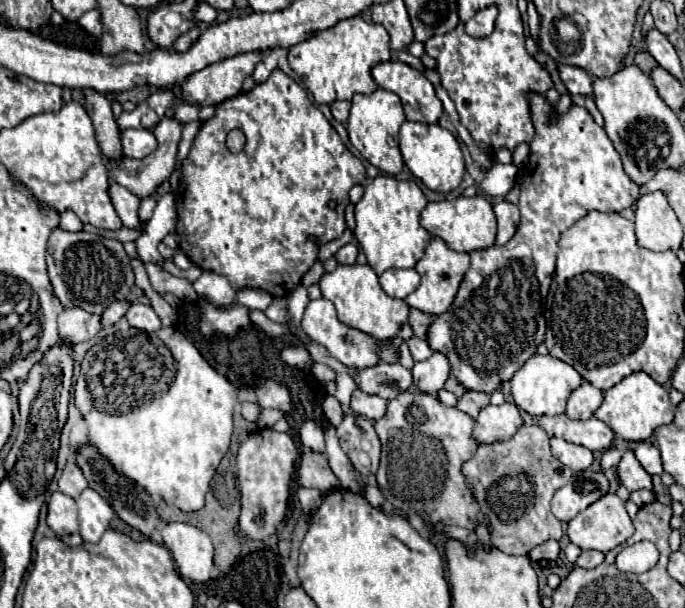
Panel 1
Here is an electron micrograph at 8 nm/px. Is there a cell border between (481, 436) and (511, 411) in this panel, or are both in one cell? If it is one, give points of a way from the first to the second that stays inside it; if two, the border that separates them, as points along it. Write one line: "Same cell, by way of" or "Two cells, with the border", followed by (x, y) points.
Same cell, by way of (497, 422)

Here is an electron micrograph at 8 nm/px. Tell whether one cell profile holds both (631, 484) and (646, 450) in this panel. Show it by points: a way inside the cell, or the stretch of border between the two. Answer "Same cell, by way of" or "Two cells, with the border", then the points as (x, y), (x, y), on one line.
Two cells, with the border (634, 452), (642, 468), (651, 475)

